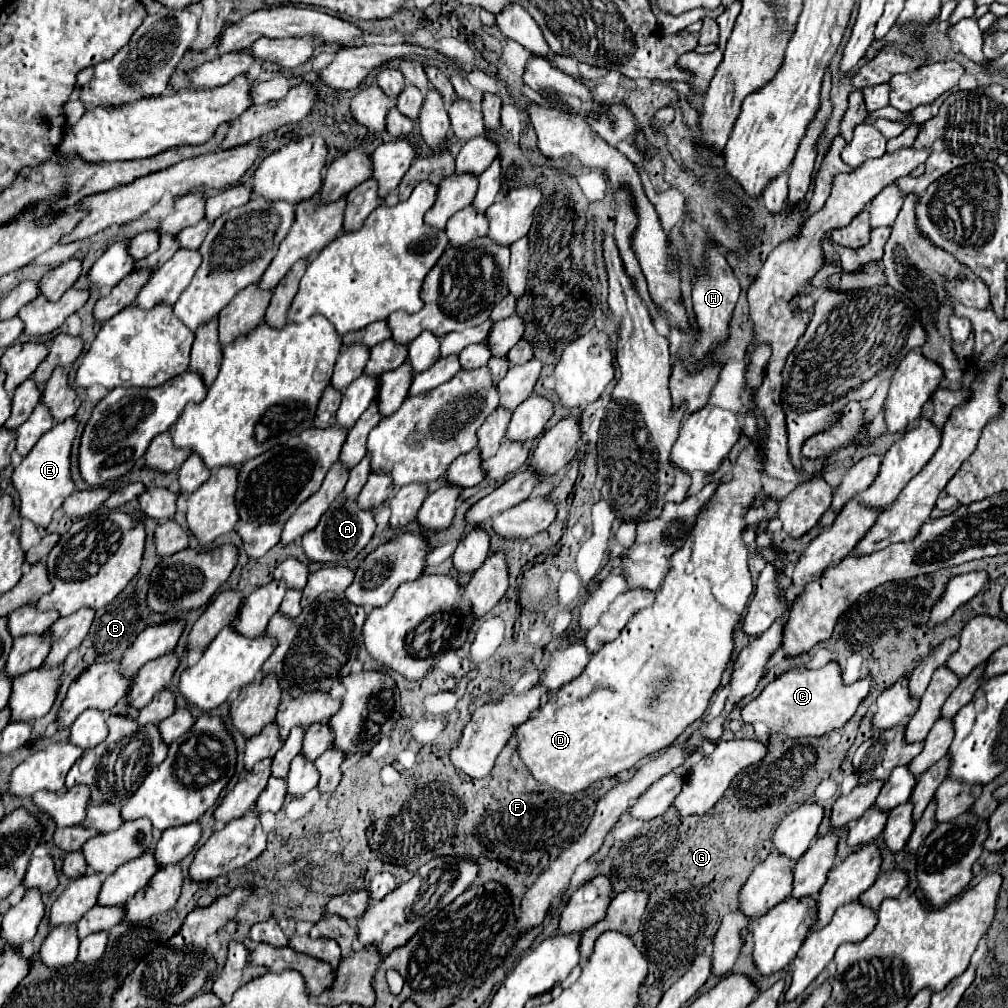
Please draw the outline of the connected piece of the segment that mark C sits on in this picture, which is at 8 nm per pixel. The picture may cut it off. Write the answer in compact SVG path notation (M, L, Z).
M830 662L820 670L792 670L770 682L762 694L742 708L742 720L764 722L770 730L782 732L790 738L802 736L824 736L840 726L844 726L856 712L858 704L868 696L872 680L864 678L852 686L842 684L842 674L838 664Z

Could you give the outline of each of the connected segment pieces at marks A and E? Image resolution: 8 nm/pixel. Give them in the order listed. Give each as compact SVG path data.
M336 498L330 504L330 508L322 514L318 526L302 536L302 548L304 548L306 556L314 562L346 564L346 562L354 560L354 556L368 544L374 530L376 530L376 522L374 522L372 510L358 508L356 500Z
M74 418L58 422L50 432L46 432L38 440L38 444L30 450L30 454L22 460L22 464L14 468L12 482L20 494L20 514L22 518L32 520L36 526L48 526L52 514L74 492L74 480L70 476L70 454L76 430L78 422Z

